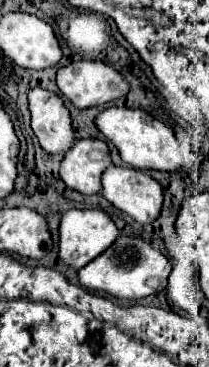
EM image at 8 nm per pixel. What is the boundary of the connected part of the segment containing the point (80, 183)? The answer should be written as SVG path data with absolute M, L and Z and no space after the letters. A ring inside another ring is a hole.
M77 139L63 155L59 175L63 183L83 195L101 191L101 173L111 165L107 143L101 139Z

